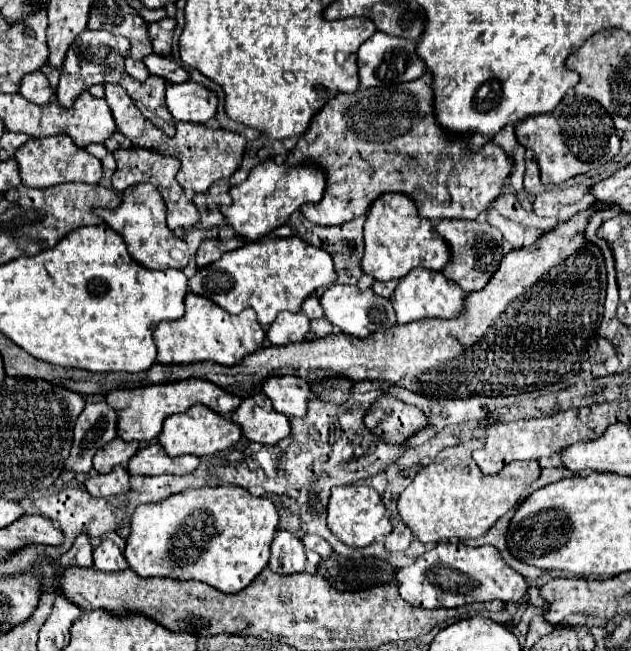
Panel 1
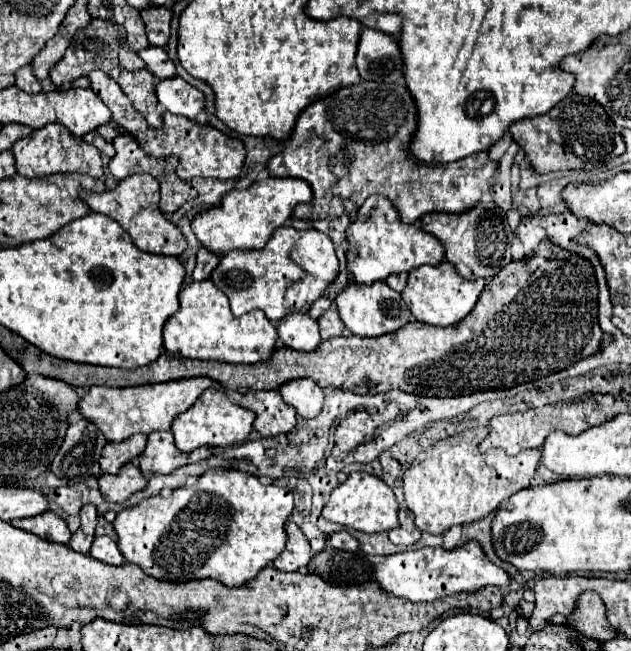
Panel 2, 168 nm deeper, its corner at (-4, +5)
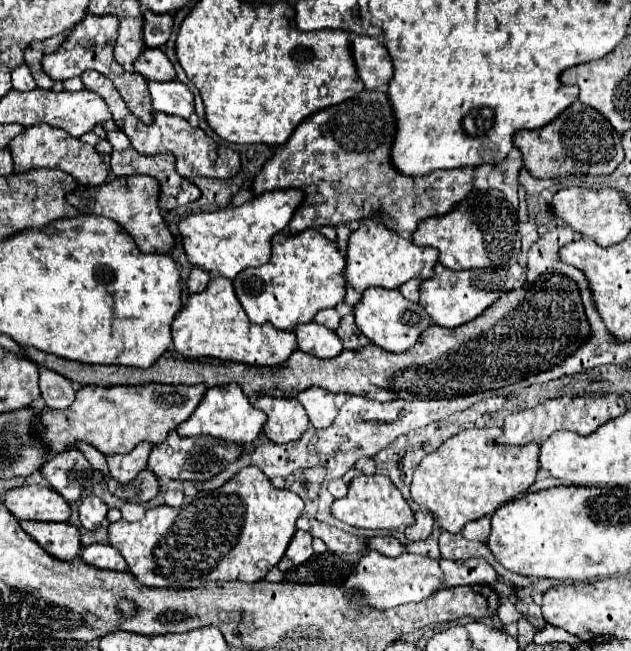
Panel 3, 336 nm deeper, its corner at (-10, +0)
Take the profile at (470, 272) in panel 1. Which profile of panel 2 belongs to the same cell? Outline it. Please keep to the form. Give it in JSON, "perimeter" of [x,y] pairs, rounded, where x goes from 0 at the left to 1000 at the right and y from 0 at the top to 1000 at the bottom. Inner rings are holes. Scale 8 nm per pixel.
{"perimeter":[[[756,310],[734,329],[674,329],[664,347],[705,378],[705,399],[737,427],[778,427],[810,402],[813,353],[788,313]]]}

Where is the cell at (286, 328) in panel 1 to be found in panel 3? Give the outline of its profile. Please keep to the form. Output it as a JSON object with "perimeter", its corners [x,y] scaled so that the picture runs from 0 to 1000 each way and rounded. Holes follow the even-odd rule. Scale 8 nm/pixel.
{"perimeter":[[[506,496],[474,499],[474,502],[468,502],[468,515],[471,515],[474,539],[509,548],[509,551],[534,548],[544,536],[531,508],[506,499]]]}

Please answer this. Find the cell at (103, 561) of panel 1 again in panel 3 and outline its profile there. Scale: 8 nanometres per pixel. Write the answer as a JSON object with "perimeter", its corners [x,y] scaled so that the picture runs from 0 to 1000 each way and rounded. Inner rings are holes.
{"perimeter":[[[147,834],[132,843],[128,856],[135,865],[157,871],[157,874],[201,877],[201,865],[198,865],[195,853],[182,840],[176,840],[173,834]]]}

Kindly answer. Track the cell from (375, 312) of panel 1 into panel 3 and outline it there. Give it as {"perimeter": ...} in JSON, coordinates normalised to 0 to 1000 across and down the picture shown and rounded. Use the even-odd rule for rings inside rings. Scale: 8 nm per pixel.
{"perimeter":[[[582,444],[575,450],[575,459],[563,469],[559,481],[563,481],[563,499],[569,502],[569,508],[588,527],[594,527],[594,530],[601,530],[620,542],[645,539],[651,530],[658,530],[664,515],[683,499],[683,490],[670,478],[670,472],[664,465],[645,462],[629,444],[620,444],[620,447]]]}

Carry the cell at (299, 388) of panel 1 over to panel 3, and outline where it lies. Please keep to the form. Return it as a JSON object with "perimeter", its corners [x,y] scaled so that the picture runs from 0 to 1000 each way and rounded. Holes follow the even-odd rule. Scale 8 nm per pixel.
{"perimeter":[[[490,594],[480,604],[474,604],[468,613],[483,625],[490,647],[496,656],[521,656],[528,644],[534,641],[534,625],[528,619],[528,604],[512,601],[509,594]]]}

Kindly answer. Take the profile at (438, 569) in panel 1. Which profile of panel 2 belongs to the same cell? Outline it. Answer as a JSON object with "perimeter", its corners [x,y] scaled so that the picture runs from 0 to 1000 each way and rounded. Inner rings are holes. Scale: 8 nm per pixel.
{"perimeter":[[[743,833],[734,842],[721,845],[667,842],[667,845],[645,845],[635,851],[616,851],[610,854],[610,863],[594,866],[591,891],[610,912],[642,919],[651,925],[686,925],[712,912],[750,909],[759,906],[762,900],[807,897],[803,879],[775,863],[756,833]]]}

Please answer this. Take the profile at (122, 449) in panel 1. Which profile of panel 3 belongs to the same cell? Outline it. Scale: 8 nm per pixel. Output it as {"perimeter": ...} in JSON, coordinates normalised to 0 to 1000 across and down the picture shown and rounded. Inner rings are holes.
{"perimeter":[[[220,680],[208,696],[198,699],[170,699],[170,717],[173,717],[173,730],[189,739],[189,742],[204,742],[211,739],[220,724],[227,724],[233,717],[233,705],[239,696],[239,680]]]}

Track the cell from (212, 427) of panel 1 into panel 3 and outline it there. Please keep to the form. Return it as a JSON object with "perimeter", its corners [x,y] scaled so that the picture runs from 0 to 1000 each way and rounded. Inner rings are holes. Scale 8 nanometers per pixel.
{"perimeter":[[[366,588],[366,591],[357,591],[357,594],[328,598],[328,604],[319,613],[315,625],[306,631],[306,637],[293,650],[287,650],[281,656],[281,665],[287,671],[334,668],[334,671],[350,674],[350,677],[363,677],[363,680],[376,680],[376,684],[391,684],[391,680],[407,674],[407,668],[414,665],[420,647],[423,647],[423,637],[417,631],[404,628],[395,619],[395,613],[385,607],[379,591]]]}

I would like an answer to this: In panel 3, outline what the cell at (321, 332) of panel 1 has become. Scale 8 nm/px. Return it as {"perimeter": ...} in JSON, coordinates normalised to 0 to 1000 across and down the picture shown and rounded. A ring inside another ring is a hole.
{"perimeter":[[[550,484],[540,490],[537,496],[537,505],[531,508],[540,524],[544,524],[544,533],[547,536],[566,536],[566,533],[575,533],[575,530],[585,530],[585,524],[578,521],[575,512],[569,512],[569,505],[563,502],[563,493],[559,493],[559,484]]]}

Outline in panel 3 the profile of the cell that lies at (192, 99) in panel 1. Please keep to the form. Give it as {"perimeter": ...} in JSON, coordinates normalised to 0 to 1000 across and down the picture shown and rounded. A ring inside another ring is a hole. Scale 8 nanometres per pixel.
{"perimeter":[[[236,124],[236,140],[246,171],[284,177],[290,183],[300,183],[300,177],[309,171],[306,143],[287,124]]]}

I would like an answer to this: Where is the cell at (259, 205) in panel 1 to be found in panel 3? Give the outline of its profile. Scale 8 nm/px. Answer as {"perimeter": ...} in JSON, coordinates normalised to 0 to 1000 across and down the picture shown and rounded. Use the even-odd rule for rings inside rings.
{"perimeter":[[[442,290],[407,300],[382,318],[360,318],[331,327],[306,327],[284,339],[284,355],[290,361],[293,389],[303,407],[331,416],[334,422],[353,422],[369,429],[379,416],[391,410],[410,410],[429,395],[429,364],[448,355],[468,318],[474,318],[480,293]]]}

